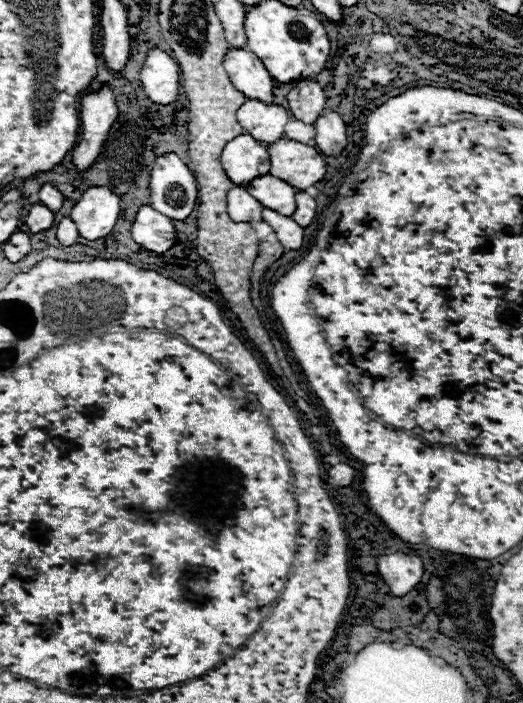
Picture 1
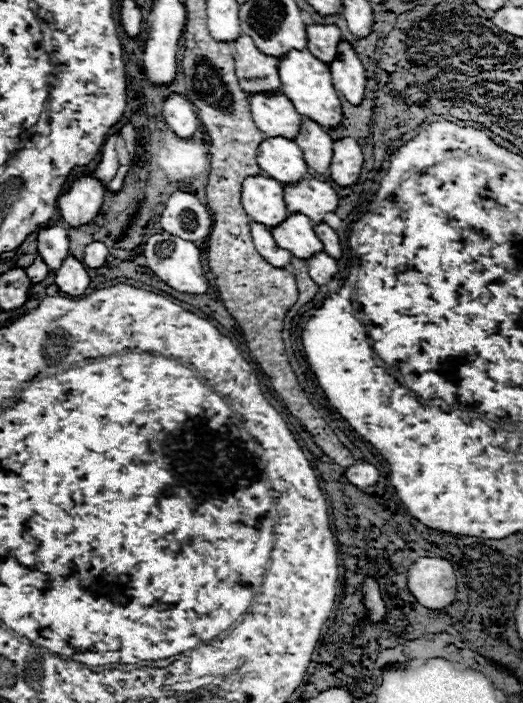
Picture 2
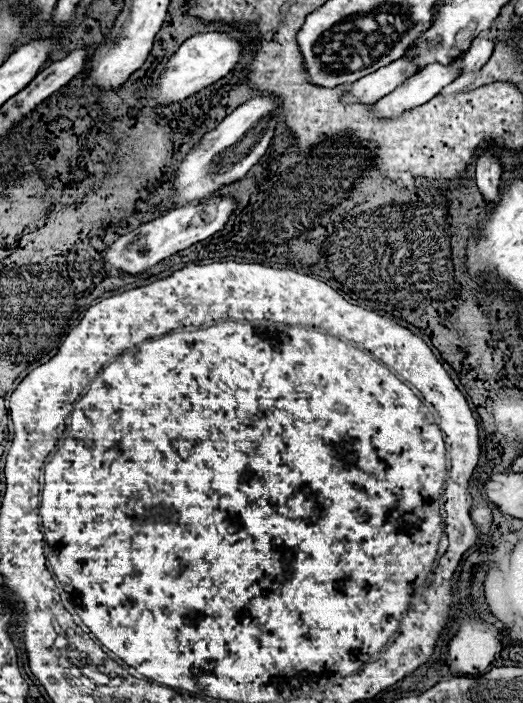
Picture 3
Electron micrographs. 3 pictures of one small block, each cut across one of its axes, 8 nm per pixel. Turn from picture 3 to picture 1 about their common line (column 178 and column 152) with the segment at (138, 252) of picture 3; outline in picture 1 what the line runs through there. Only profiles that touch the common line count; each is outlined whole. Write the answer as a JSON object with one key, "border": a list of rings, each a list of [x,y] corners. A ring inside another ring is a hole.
{"border":[[[144,204],[138,208],[130,232],[132,232],[132,238],[142,248],[152,250],[156,254],[166,252],[178,240],[172,220],[168,216],[160,214],[158,210],[154,210],[150,204]]]}

